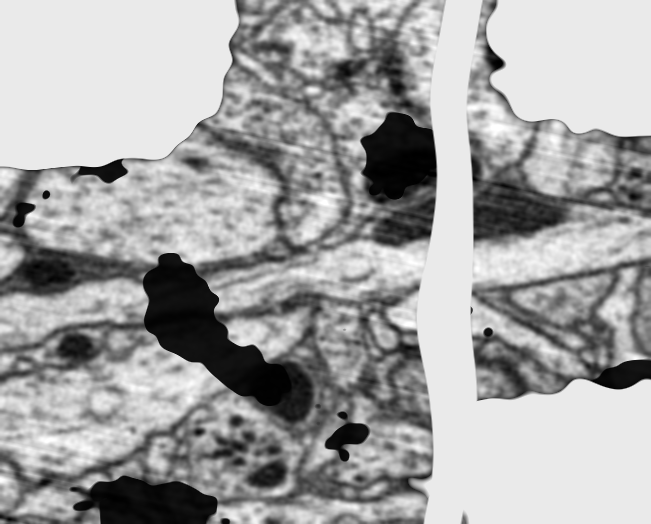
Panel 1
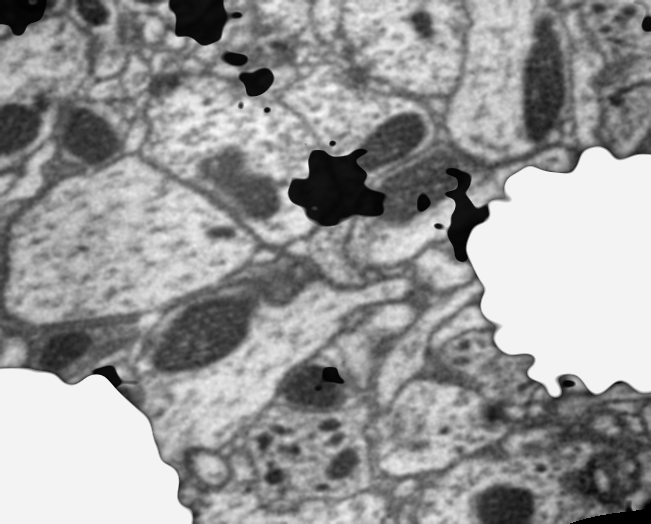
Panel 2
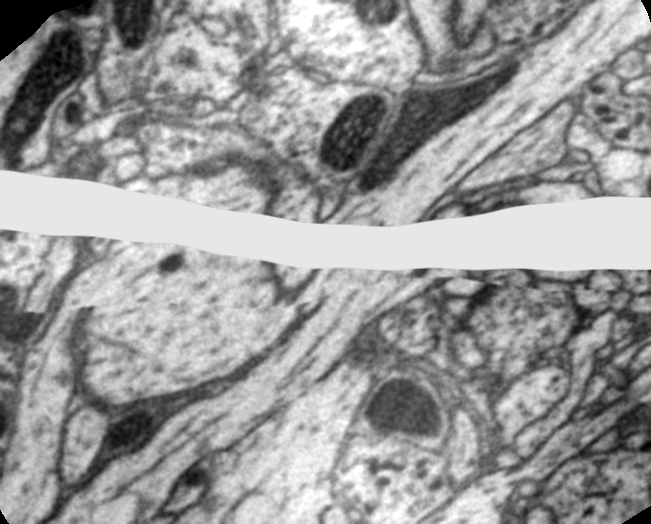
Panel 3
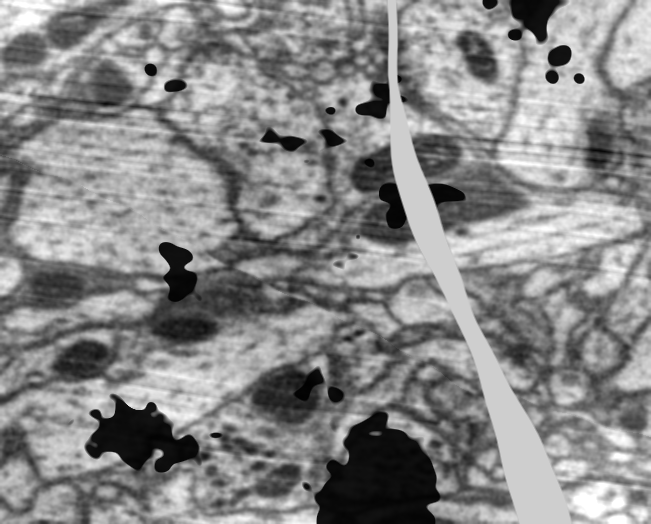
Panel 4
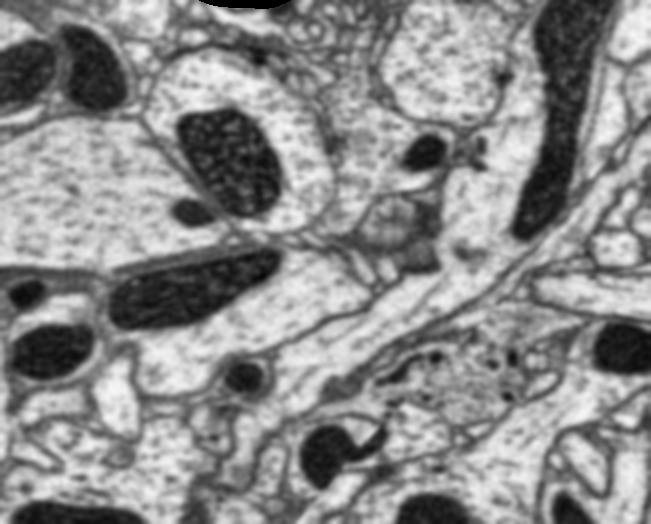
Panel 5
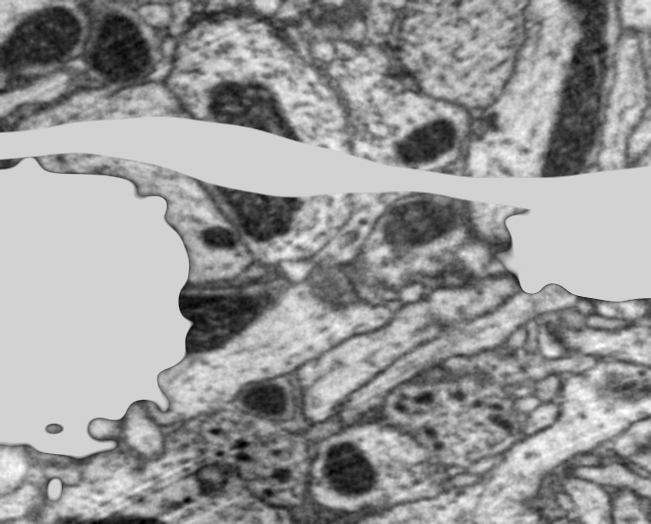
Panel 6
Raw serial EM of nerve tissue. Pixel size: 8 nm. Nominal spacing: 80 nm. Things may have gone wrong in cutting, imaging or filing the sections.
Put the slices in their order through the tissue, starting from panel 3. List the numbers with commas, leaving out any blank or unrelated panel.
3, 1, 4, 2, 6, 5

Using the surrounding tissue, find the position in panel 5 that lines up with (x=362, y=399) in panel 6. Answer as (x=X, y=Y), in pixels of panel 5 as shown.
(x=351, y=388)

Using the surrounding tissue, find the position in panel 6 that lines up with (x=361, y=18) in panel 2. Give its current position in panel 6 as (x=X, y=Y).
(x=425, y=23)

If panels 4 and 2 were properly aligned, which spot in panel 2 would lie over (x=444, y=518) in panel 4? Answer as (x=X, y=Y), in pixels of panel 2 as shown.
(x=505, y=468)

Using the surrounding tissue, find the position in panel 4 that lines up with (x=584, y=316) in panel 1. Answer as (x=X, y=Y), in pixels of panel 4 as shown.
(x=570, y=305)

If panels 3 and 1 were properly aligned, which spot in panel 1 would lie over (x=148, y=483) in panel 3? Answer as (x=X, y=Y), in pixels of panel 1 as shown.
(x=41, y=328)

